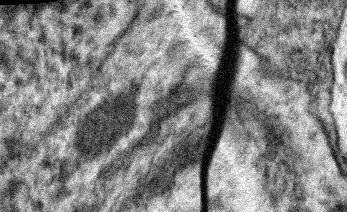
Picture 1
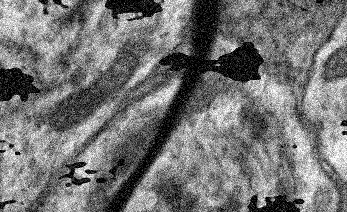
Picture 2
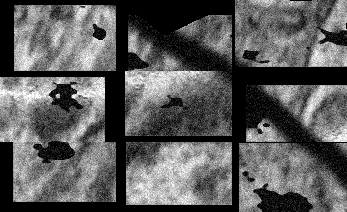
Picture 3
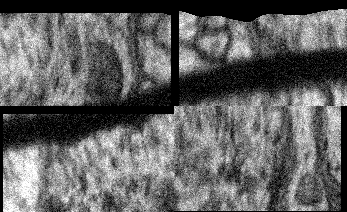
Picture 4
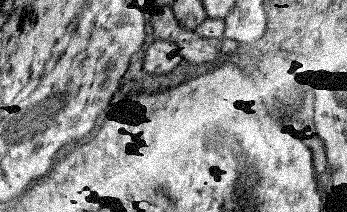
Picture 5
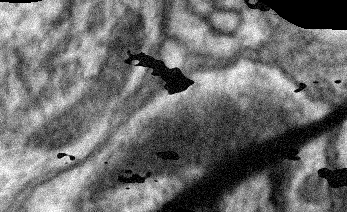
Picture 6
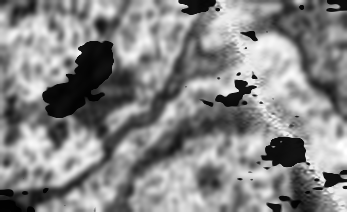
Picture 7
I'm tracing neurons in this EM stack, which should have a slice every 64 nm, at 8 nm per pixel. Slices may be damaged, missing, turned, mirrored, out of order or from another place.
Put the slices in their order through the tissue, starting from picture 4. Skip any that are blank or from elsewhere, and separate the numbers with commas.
4, 6, 2, 3, 1, 7, 5

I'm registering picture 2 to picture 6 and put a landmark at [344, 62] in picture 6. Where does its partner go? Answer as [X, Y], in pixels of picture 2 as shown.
[307, 30]

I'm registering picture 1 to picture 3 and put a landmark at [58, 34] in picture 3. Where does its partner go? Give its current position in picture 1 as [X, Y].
[83, 52]

